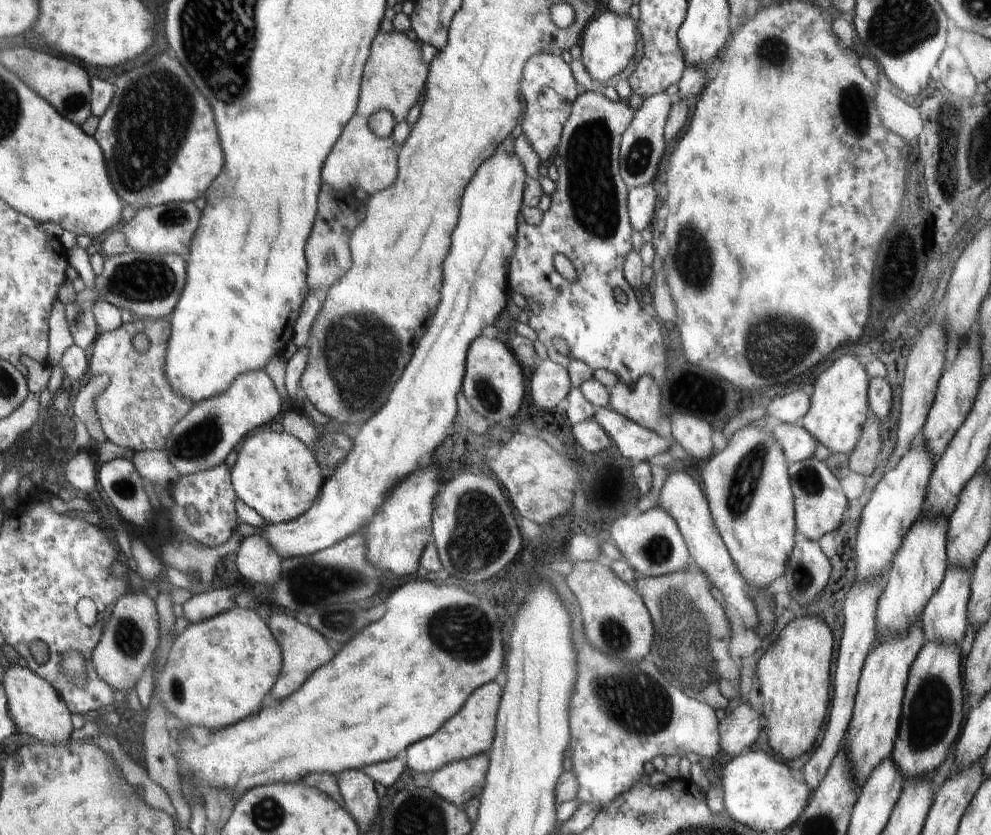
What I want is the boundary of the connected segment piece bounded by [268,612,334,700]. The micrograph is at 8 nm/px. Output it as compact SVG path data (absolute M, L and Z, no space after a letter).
M274 612L268 622L270 622L269 627L272 634L279 642L283 652L283 668L271 690L273 696L280 700L290 696L294 690L298 690L316 668L320 668L324 662L332 660L334 652L330 650L328 642L324 640L324 636L320 632L310 626L304 626L299 619L295 619L293 616L286 616L284 612Z

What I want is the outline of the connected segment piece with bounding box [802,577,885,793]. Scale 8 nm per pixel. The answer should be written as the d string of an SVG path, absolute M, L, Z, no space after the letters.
M882 577L872 583L854 582L850 592L844 597L842 607L844 611L844 635L840 640L838 660L836 660L835 694L832 701L831 714L828 717L828 724L826 725L826 730L824 730L824 738L822 738L820 746L816 748L814 754L810 756L810 760L804 764L802 769L803 781L812 793L819 788L821 782L826 778L834 758L839 754L843 741L846 740L847 728L851 724L852 716L854 716L855 697L858 696L859 690L859 678L867 660L867 654L870 652L877 634L875 629L875 612L883 585L885 583Z

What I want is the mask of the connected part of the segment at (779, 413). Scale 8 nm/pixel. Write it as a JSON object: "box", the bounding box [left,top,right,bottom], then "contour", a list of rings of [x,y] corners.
{"box":[765,390,810,424],"contour":[[[798,390],[773,398],[769,400],[770,406],[765,408],[766,416],[776,416],[782,423],[800,424],[808,412],[810,397],[803,390]]]}

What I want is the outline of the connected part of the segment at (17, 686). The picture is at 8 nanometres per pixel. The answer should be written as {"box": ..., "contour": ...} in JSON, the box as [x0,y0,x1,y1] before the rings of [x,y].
{"box":[2,663,72,745],"contour":[[[22,663],[4,664],[2,678],[10,718],[18,728],[38,741],[53,745],[65,743],[72,734],[72,716],[62,697],[48,681]]]}

